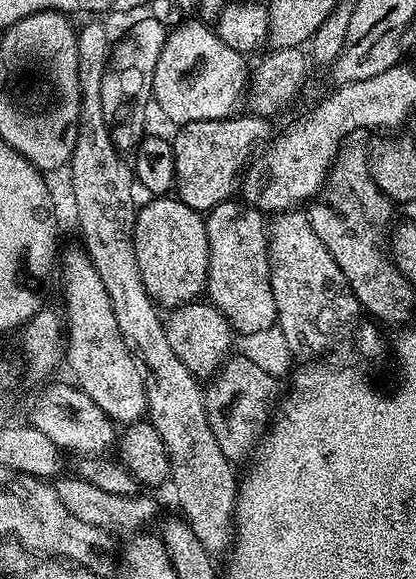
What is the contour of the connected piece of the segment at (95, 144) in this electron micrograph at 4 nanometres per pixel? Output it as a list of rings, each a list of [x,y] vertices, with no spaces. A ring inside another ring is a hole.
[[[90,21],[77,32],[78,37],[78,77],[80,81],[80,117],[76,145],[68,164],[70,171],[70,191],[74,194],[74,207],[78,210],[78,227],[82,230],[81,246],[86,248],[88,257],[92,257],[92,265],[96,265],[96,273],[100,273],[100,281],[104,281],[104,289],[108,289],[108,301],[112,301],[112,313],[116,313],[116,325],[120,325],[120,337],[124,345],[138,360],[146,380],[146,409],[148,421],[160,433],[160,441],[164,441],[164,449],[168,449],[170,458],[169,482],[174,483],[174,491],[178,494],[178,503],[182,506],[181,514],[186,523],[206,546],[210,553],[225,552],[231,546],[234,529],[234,502],[238,496],[238,479],[235,464],[220,449],[220,441],[216,441],[206,416],[206,400],[199,380],[172,353],[172,345],[168,345],[166,325],[159,308],[150,298],[148,289],[144,289],[144,281],[140,277],[140,265],[136,261],[134,248],[134,226],[138,216],[138,207],[134,203],[136,180],[133,166],[127,156],[113,144],[109,136],[108,125],[105,124],[103,110],[100,105],[100,85],[110,60],[112,39],[106,36],[105,22]]]

